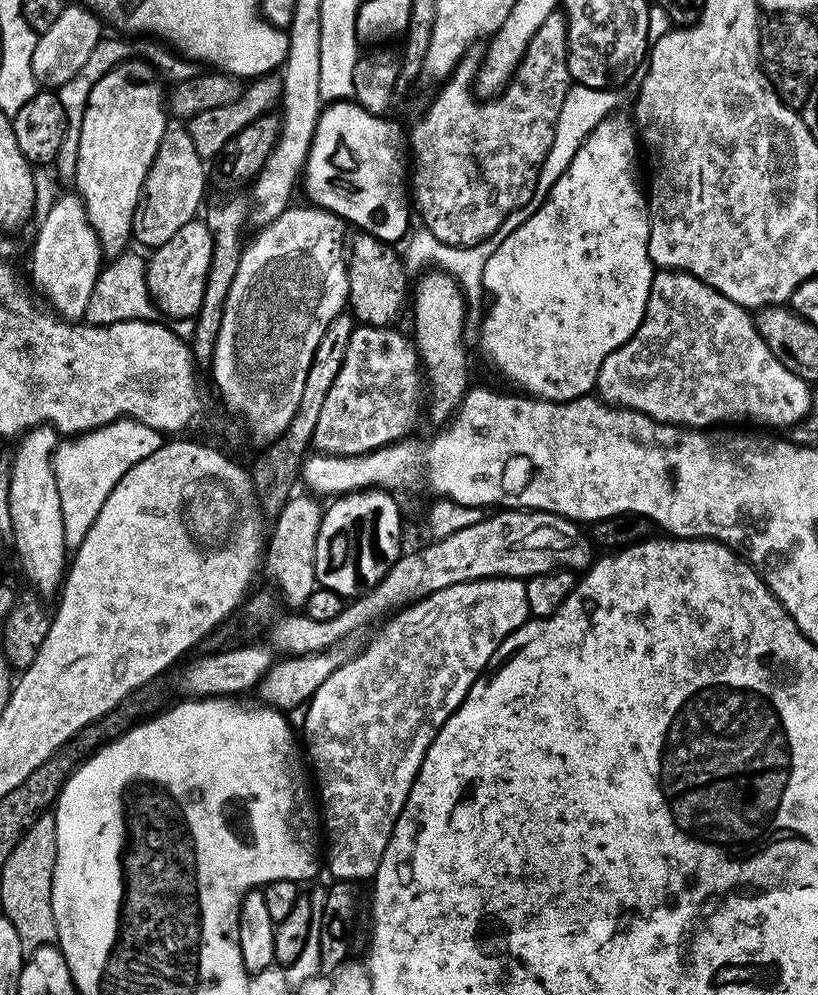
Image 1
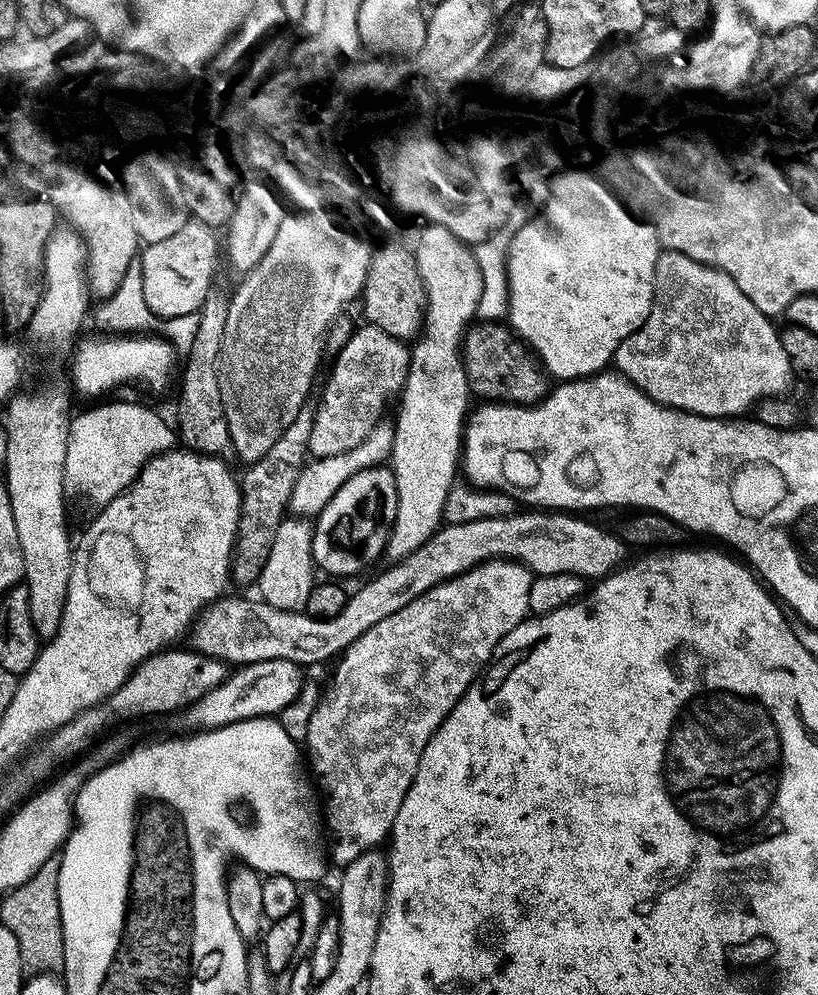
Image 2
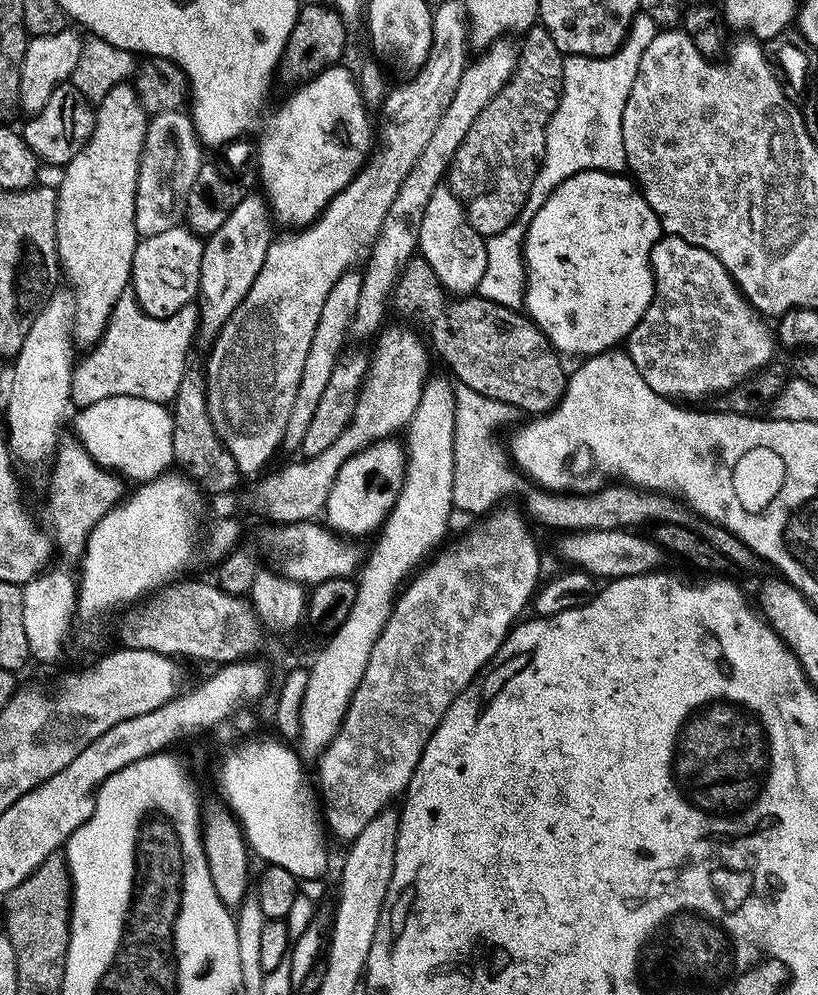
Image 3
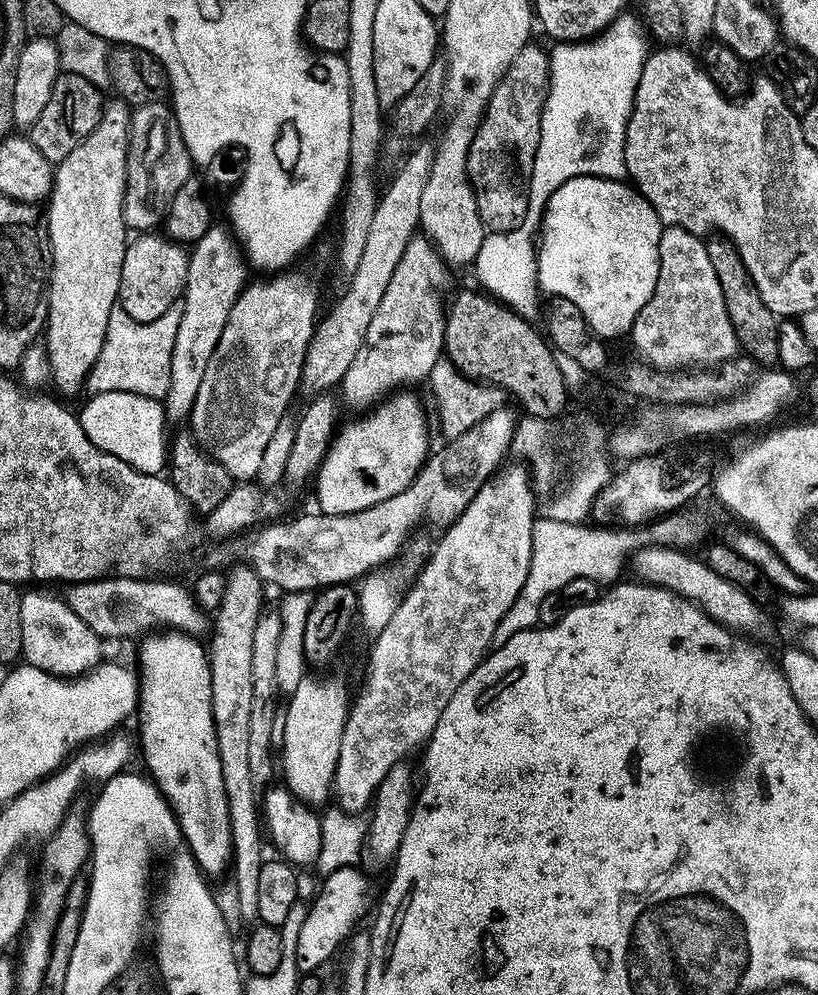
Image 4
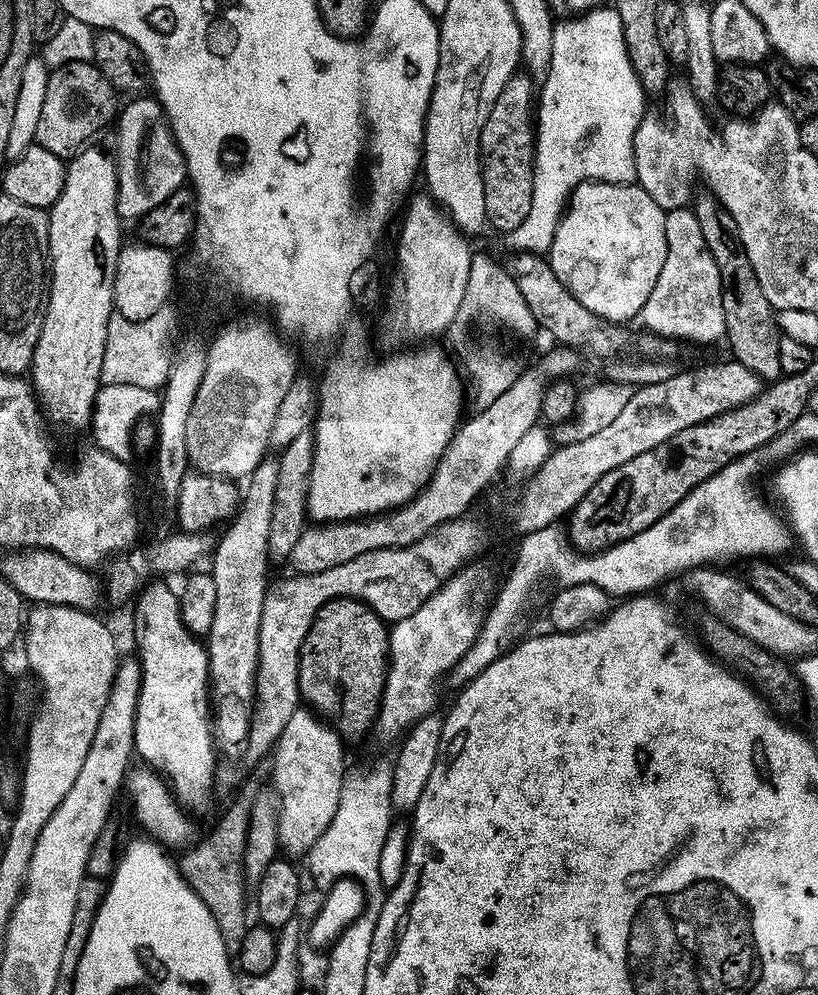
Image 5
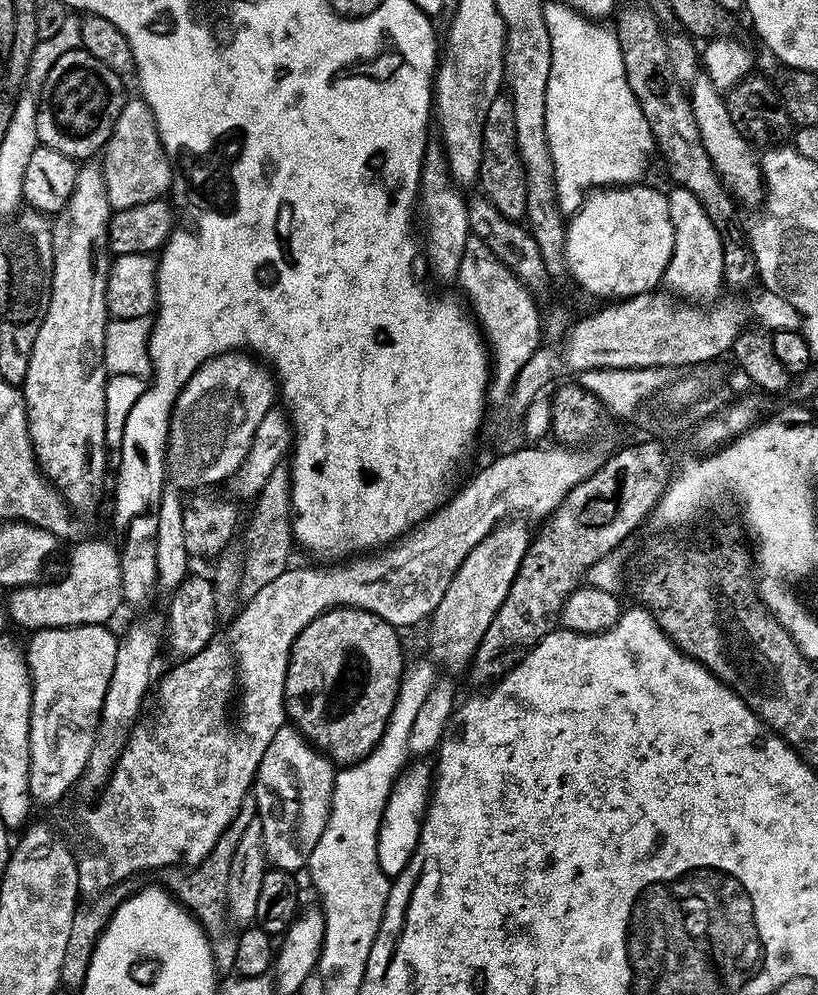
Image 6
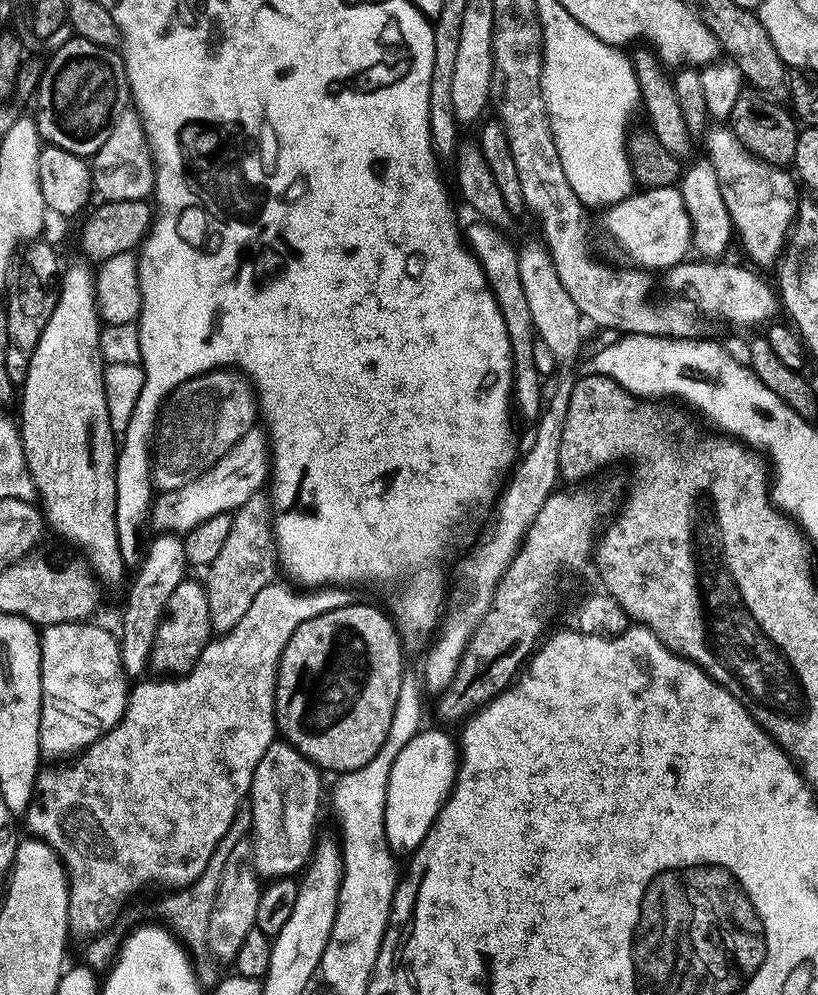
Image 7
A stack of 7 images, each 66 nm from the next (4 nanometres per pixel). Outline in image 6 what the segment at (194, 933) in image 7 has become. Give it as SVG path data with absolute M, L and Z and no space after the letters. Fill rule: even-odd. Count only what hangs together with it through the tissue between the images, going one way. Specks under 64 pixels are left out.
M250 791L242 800L242 806L235 816L234 821L223 831L222 837L218 838L211 854L198 865L192 867L181 865L172 865L161 869L157 880L163 887L176 896L177 900L184 905L203 925L204 931L209 937L216 938L216 957L217 965L224 968L227 966L230 970L235 969L234 955L238 950L237 933L229 932L230 925L228 909L228 882L231 872L231 862L234 858L234 852L238 843L249 823L258 816L257 796L255 791ZM218 936L218 938L216 937Z

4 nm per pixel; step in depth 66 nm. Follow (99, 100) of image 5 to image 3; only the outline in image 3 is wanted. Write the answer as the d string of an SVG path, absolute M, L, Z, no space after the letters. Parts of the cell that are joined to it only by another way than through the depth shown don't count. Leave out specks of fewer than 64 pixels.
M63 82L50 94L46 106L28 121L29 124L22 128L22 135L26 146L34 150L36 159L45 165L63 166L71 162L74 154L78 154L78 150L82 150L82 146L90 138L96 125L96 109L93 102L83 96L75 85Z

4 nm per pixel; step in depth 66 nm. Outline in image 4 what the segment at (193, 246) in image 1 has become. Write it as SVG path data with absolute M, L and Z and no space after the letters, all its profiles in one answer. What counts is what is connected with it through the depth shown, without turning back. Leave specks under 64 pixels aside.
M140 234L129 239L128 249L122 258L122 282L120 283L118 304L140 323L153 322L162 317L170 306L183 297L184 288L187 286L188 260L189 253L186 251L185 245L176 243L175 240L169 239L164 234Z

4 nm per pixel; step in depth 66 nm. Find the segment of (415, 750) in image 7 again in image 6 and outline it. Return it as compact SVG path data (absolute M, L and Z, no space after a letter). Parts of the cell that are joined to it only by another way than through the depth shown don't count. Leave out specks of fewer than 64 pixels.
M424 762L409 765L398 775L379 826L378 860L383 873L388 877L400 876L402 870L409 864L410 858L416 852L418 838L424 825L428 801L431 797L432 770Z

